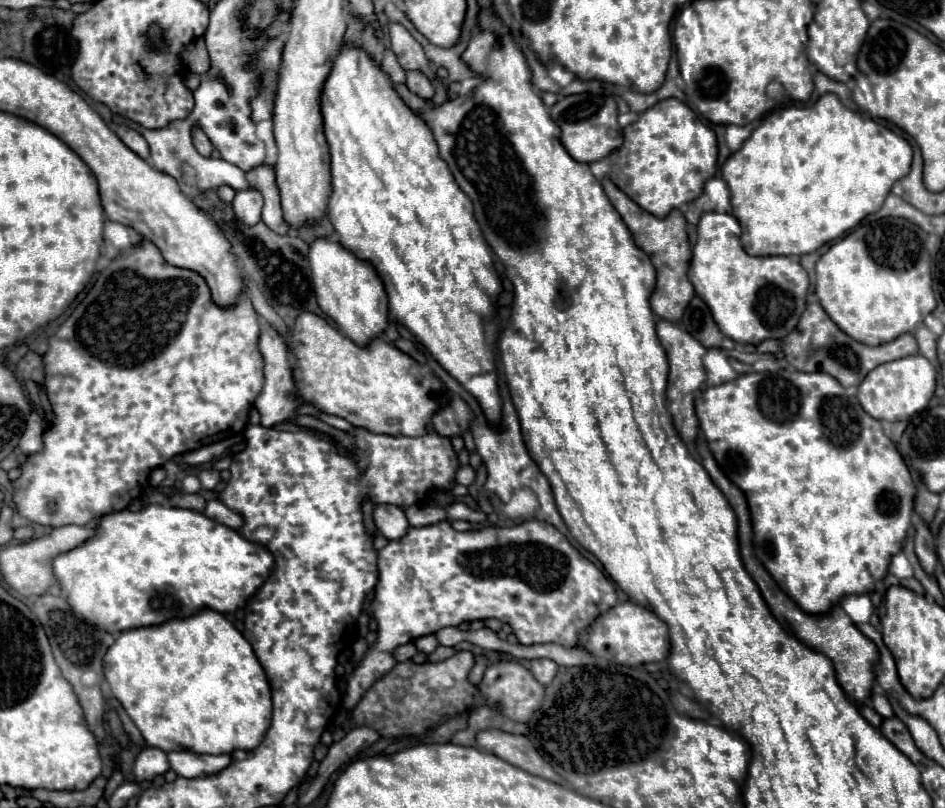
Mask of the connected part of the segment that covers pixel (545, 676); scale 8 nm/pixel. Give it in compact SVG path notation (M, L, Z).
M536 658L536 660L530 660L530 672L534 674L534 678L548 686L550 680L554 678L554 660L548 660L548 658Z

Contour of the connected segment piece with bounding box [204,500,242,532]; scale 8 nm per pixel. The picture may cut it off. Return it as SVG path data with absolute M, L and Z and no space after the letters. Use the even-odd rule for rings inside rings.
M210 500L206 510L204 510L204 514L208 518L212 518L212 520L216 520L216 522L232 528L232 530L236 530L236 532L242 528L242 516L238 516L234 510L224 506L220 500Z

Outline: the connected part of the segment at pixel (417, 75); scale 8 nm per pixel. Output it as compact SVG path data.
M406 72L406 76L408 76L408 80L406 80L408 90L414 92L416 96L424 98L430 104L432 96L434 96L434 88L432 88L430 80L422 72Z

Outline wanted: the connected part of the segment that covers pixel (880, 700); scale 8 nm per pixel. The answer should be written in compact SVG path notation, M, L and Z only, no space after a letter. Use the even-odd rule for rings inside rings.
M872 694L872 706L884 718L892 718L894 716L894 710L892 710L890 702L884 696L880 696L880 694Z

